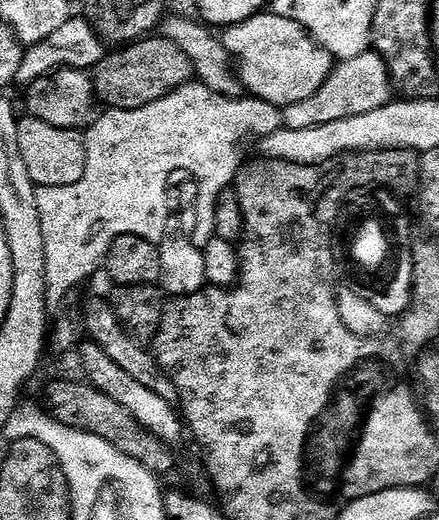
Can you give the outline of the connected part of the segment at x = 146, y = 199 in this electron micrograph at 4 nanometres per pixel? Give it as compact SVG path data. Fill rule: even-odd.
M193 81L178 90L172 91L166 97L162 97L158 101L154 101L150 105L142 105L142 109L130 109L129 111L117 111L108 109L99 117L93 118L91 127L86 131L86 142L88 145L88 156L86 157L86 173L82 177L82 181L78 181L74 185L62 185L61 187L37 187L36 200L38 201L38 213L42 217L42 237L46 237L46 289L48 290L49 304L63 304L69 298L79 283L84 283L96 270L101 270L102 264L107 260L110 245L118 237L123 235L133 235L134 237L142 237L146 241L157 245L164 242L168 231L168 182L171 181L172 175L176 175L179 171L189 171L191 178L204 179L204 183L208 183L208 191L212 191L212 195L221 195L223 191L229 190L233 186L234 180L241 170L240 163L240 143L244 143L247 139L259 141L267 135L274 133L276 130L284 127L283 110L274 105L270 105L266 101L255 97L233 97L231 95L223 95L222 93L214 93L205 83Z

